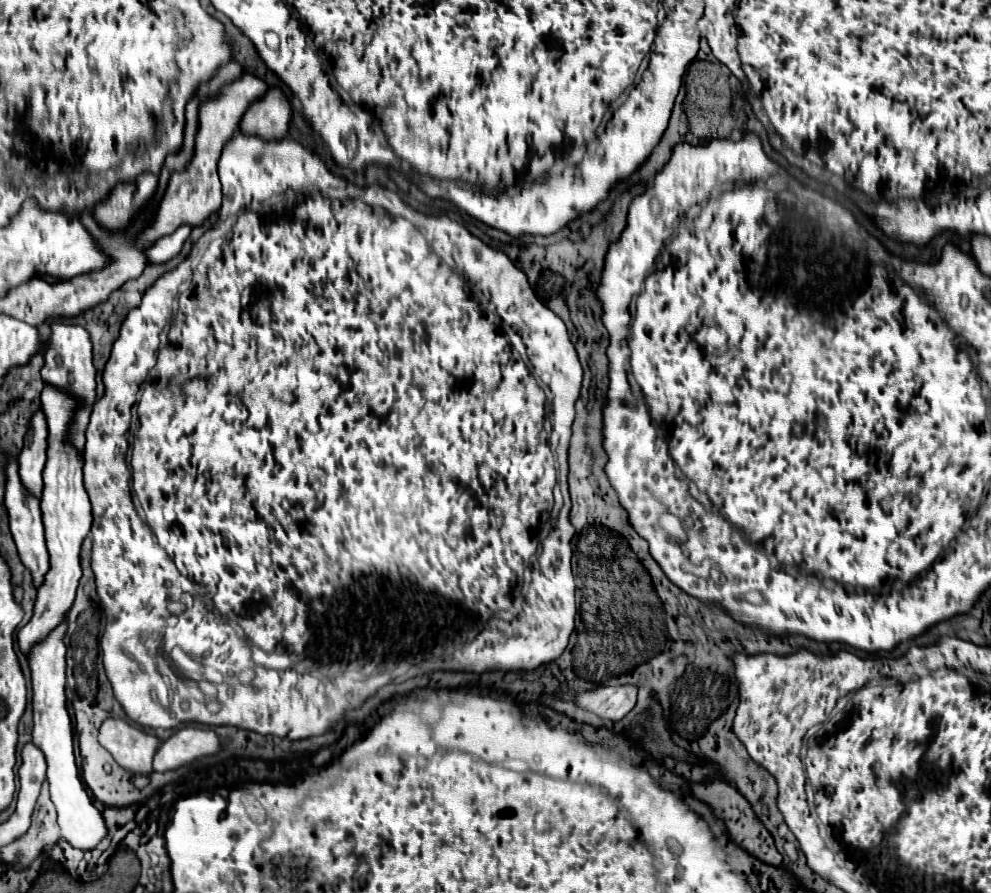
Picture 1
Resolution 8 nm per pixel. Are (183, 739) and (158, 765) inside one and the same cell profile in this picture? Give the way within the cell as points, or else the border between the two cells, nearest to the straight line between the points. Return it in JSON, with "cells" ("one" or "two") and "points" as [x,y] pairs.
{"cells":"one","points":[[169,750]]}

